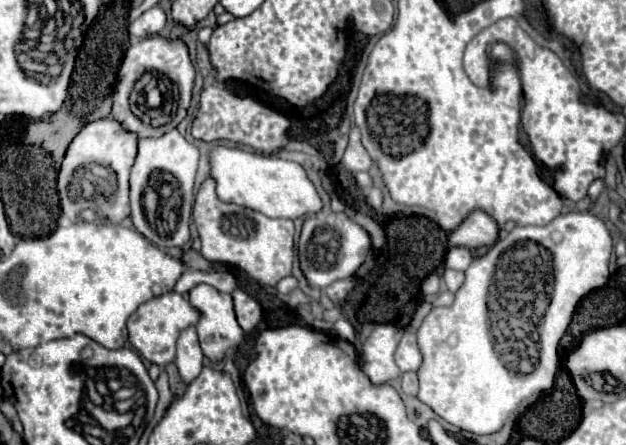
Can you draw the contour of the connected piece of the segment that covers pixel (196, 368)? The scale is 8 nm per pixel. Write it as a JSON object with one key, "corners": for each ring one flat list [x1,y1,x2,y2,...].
{"corners":[[187,327,177,341,177,357,175,365,185,383,191,383,203,369,203,353,197,341,195,327]]}

